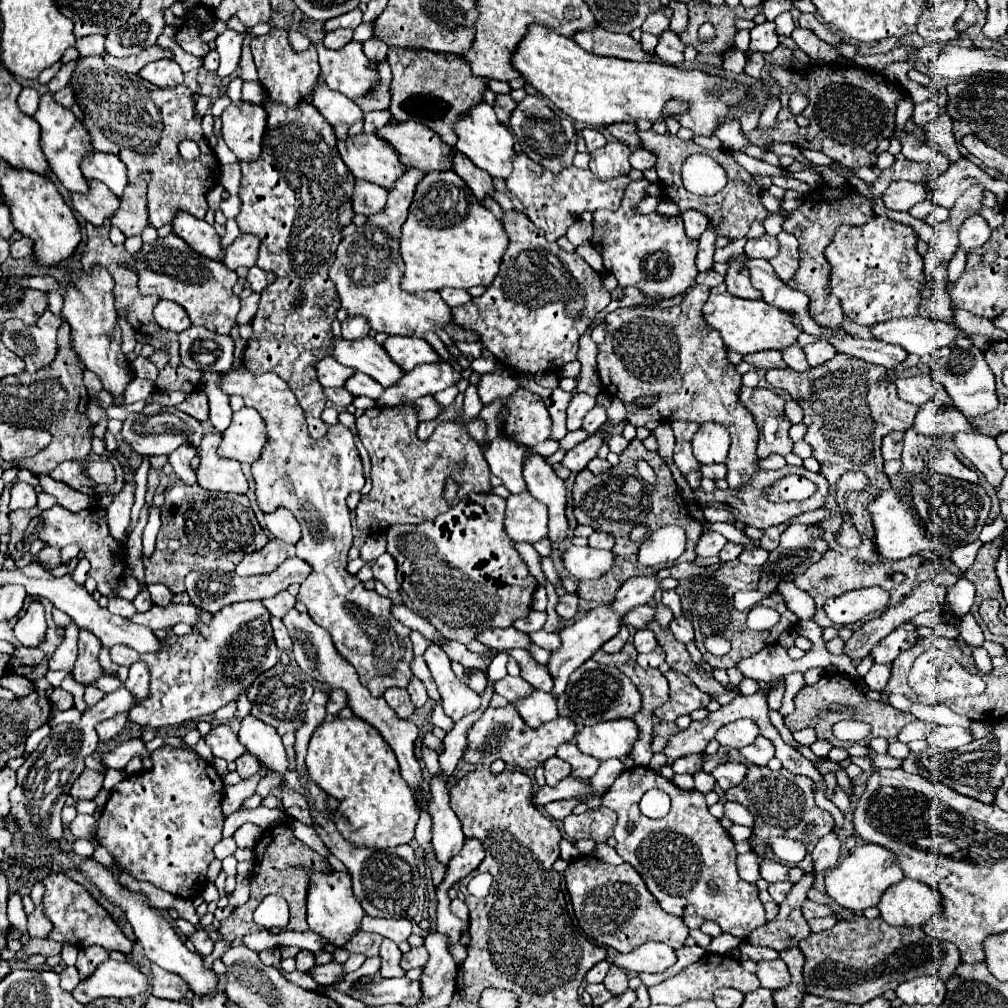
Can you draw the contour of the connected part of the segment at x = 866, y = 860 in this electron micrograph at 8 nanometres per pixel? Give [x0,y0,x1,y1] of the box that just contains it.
[825,844,903,912]

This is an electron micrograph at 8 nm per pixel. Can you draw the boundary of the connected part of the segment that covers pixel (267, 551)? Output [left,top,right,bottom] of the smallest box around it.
[237,540,287,576]

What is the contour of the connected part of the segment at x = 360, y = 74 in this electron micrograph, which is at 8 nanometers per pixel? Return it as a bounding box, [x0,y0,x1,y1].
[317,42,377,100]

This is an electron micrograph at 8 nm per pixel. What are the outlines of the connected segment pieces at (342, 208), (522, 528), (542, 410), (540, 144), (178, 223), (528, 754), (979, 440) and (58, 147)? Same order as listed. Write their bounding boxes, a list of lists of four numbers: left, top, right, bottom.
[[237,98,355,438],[505,490,547,542],[503,388,551,448],[511,96,577,172],[171,212,221,260],[461,704,577,770],[953,432,1005,488],[35,92,93,192]]

